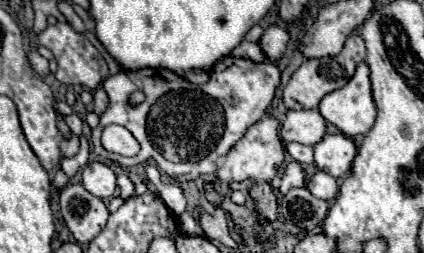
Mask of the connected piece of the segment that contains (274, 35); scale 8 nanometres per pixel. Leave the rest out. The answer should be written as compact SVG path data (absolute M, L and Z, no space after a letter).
M268 27L262 35L262 39L258 41L258 45L262 47L262 51L268 55L270 61L278 61L282 57L282 53L286 51L286 43L288 43L288 33L282 27Z

